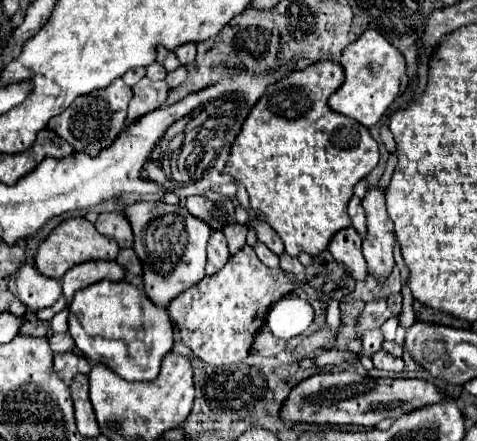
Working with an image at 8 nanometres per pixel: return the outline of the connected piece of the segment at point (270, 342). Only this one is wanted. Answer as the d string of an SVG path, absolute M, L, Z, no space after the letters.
M260 330L254 338L252 350L260 356L276 356L286 348L286 340L272 336L268 330Z

